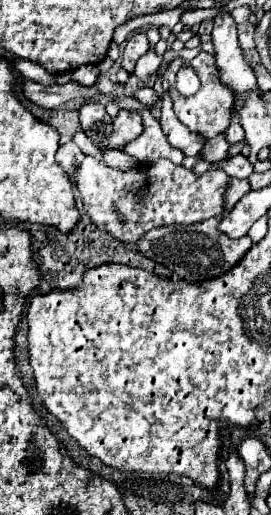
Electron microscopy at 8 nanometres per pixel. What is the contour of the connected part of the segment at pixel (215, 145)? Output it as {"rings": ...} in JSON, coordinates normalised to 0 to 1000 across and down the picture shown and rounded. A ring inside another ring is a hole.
{"rings":[[[808,260],[808,264],[756,276],[734,303],[764,315],[815,315],[815,311],[838,307],[838,291],[845,291],[845,280],[830,272],[830,260]]]}

